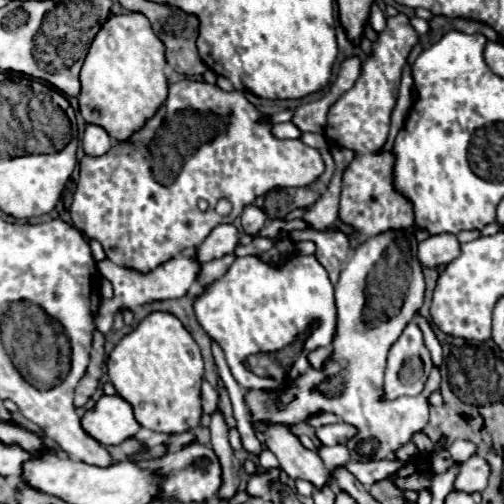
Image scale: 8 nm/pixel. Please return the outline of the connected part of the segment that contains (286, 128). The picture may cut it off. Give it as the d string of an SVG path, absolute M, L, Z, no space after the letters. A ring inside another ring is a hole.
M277 123L273 127L273 135L279 139L299 139L301 137L301 129L293 123Z

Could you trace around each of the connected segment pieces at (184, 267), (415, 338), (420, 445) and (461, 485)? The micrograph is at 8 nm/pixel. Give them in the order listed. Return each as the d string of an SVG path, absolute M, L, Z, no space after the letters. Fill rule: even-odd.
M187 253L187 255L179 255L179 257L173 257L169 261L165 261L163 265L155 267L153 271L149 273L139 273L135 269L123 269L115 263L111 263L109 259L103 259L97 263L101 275L105 279L111 281L113 285L113 291L115 295L111 299L103 299L101 301L101 307L99 307L99 313L95 317L95 325L101 333L109 333L111 331L111 325L113 325L113 315L119 311L119 309L135 309L139 305L145 305L149 301L161 301L161 299L181 299L187 295L189 287L197 281L197 275L199 275L199 269L201 269L201 263L197 259L195 253Z
M409 323L399 341L391 345L387 365L383 399L397 399L403 395L419 395L425 387L433 361L425 347L423 333L417 323Z
M423 432L416 433L413 442L421 453L429 455L434 451L434 443Z
M473 455L465 463L461 463L453 491L465 491L469 495L475 491L483 491L487 487L487 477L489 477L489 463Z

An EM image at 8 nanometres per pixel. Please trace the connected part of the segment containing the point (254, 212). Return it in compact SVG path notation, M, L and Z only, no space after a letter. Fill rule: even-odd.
M247 205L243 215L241 215L241 223L243 223L243 229L245 233L251 233L251 235L257 235L257 231L263 227L267 215L263 213L263 209L259 209L257 205Z

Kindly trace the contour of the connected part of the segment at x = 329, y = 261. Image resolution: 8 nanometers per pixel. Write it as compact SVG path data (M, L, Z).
M329 227L329 229L323 229L323 231L315 231L315 229L299 231L299 229L295 229L295 231L289 233L289 239L293 243L311 239L317 245L315 257L329 271L333 285L337 283L341 267L343 267L343 263L345 263L349 251L351 251L351 237L345 231L341 231L339 227Z

